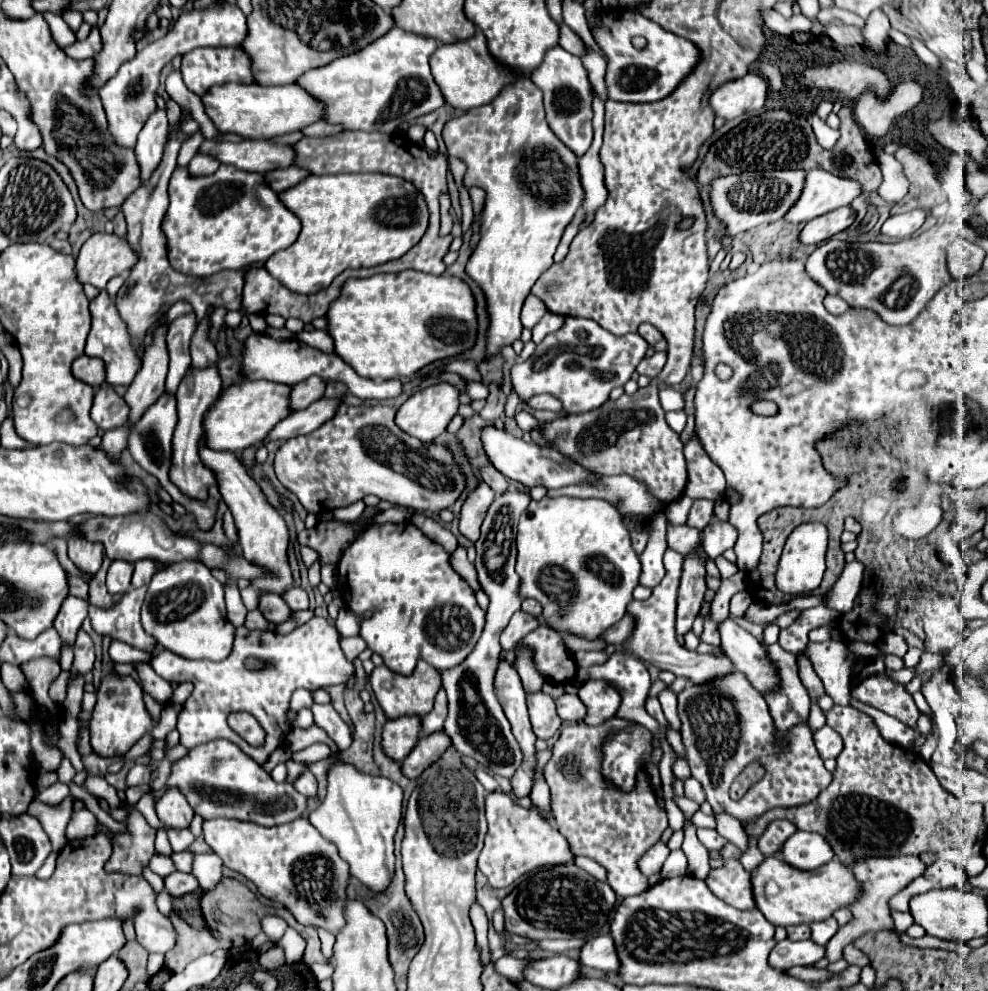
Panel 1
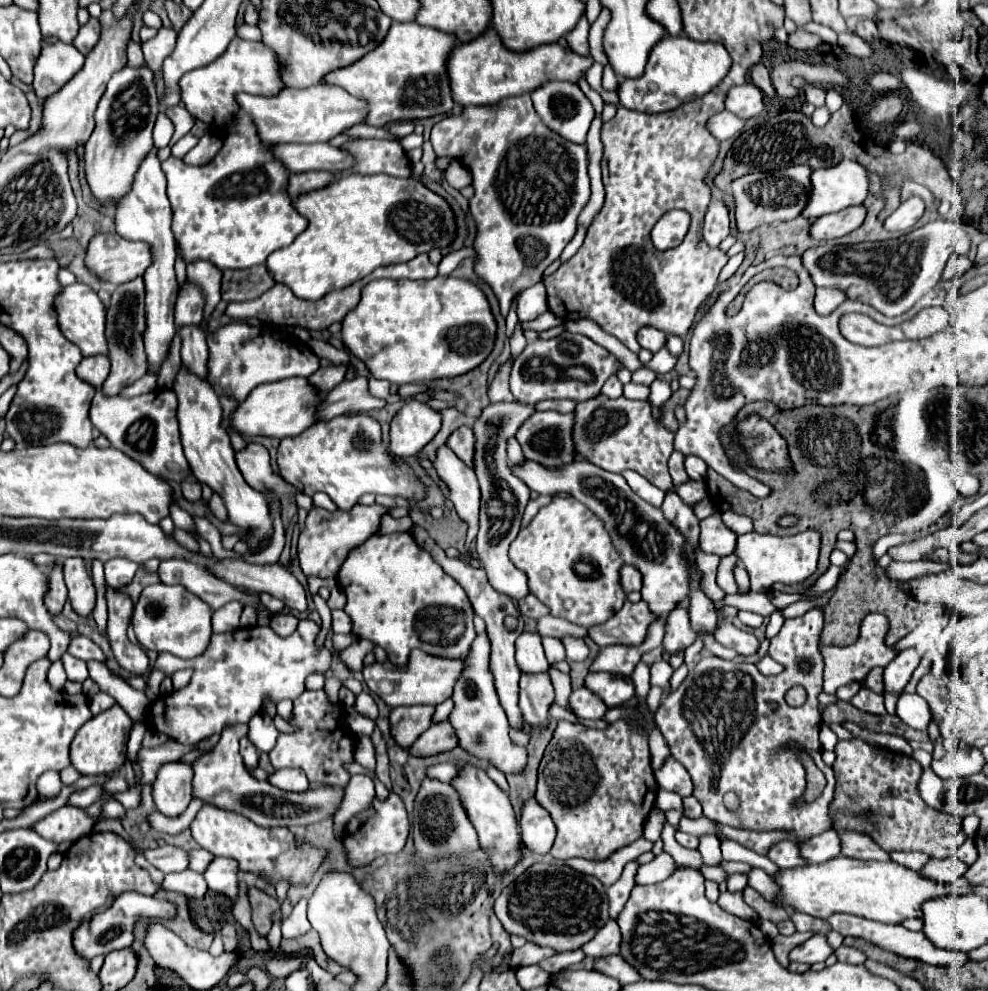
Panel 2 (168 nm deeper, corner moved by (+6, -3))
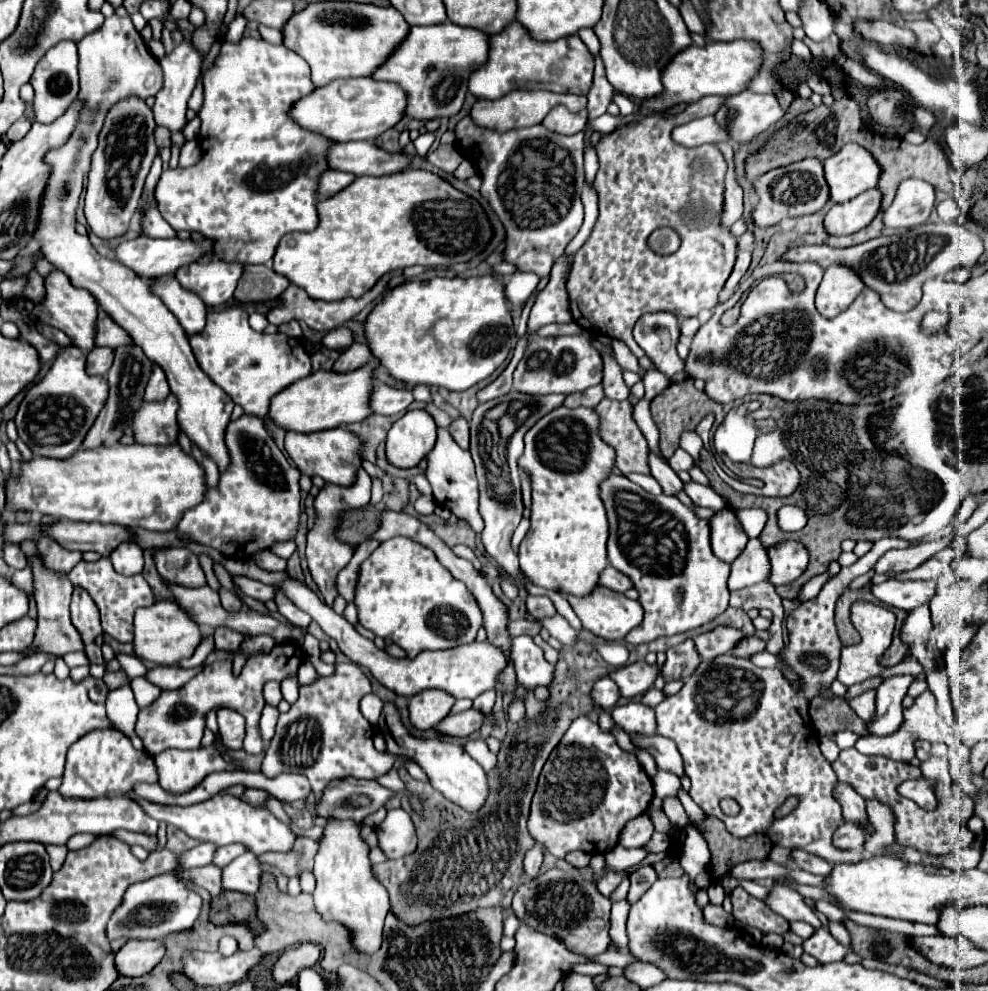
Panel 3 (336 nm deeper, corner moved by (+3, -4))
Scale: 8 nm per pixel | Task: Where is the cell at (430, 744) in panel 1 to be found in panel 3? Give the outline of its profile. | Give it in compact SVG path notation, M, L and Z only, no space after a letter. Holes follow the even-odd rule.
M469 708L465 712L459 714L449 714L443 722L437 724L437 730L447 734L447 736L457 736L457 738L467 738L469 734L473 734L475 730L481 728L483 724L483 714L479 714L479 710Z

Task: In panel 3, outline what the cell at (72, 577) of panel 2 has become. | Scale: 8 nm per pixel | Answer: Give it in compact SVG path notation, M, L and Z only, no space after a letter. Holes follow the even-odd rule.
M77 588L73 592L73 602L71 602L71 622L75 624L77 632L83 638L85 644L85 656L89 658L91 664L101 664L101 648L95 644L95 638L103 632L101 622L99 622L99 610L91 596Z

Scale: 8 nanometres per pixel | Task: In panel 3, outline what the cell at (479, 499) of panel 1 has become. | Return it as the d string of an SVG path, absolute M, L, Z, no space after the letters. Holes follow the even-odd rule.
M437 428L437 444L427 456L427 480L433 488L433 498L439 506L447 506L451 514L455 514L459 520L465 520L473 532L483 530L483 518L479 514L479 488L477 488L477 478L475 478L475 464L469 454L469 450L459 448L459 444L451 438L447 428Z

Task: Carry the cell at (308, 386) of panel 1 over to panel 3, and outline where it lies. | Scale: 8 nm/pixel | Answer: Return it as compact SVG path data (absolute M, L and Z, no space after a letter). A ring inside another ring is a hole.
M355 342L353 346L349 346L349 348L339 356L339 360L335 362L333 370L337 370L337 372L357 370L357 368L361 368L363 364L367 364L369 358L371 358L369 346L367 346L365 342L363 342L363 344L361 344L361 342Z

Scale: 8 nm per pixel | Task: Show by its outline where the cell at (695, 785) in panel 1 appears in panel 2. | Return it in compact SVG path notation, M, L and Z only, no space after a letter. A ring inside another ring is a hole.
M672 757L666 759L664 767L654 773L658 787L664 791L674 791L680 797L690 797L692 795L692 779L688 777L688 771Z

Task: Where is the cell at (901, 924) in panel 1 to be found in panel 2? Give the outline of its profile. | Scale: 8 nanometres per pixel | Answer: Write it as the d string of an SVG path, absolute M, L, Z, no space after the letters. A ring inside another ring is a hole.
M834 857L832 861L820 865L804 865L796 869L780 869L774 875L778 885L778 895L774 905L790 907L812 917L828 919L832 913L860 915L880 923L902 923L904 919L922 917L920 905L932 897L940 895L964 895L970 893L970 883L962 877L950 885L940 885L924 879L920 873L902 867L894 861L858 861L848 857Z

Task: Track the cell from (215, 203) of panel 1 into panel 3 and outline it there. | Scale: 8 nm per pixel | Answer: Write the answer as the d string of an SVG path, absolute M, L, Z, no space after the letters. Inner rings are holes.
M245 36L239 44L229 44L223 42L221 46L221 54L217 56L215 64L211 70L205 72L203 76L203 88L205 88L205 100L203 106L199 110L199 118L201 118L201 132L199 136L203 136L199 140L203 156L199 160L199 164L191 166L191 168L177 168L177 170L165 170L159 178L159 184L155 188L155 198L159 204L159 212L161 216L171 224L173 230L197 230L207 238L215 238L215 252L221 260L225 262L245 262L245 264L265 264L273 258L276 252L279 240L289 234L289 232L311 232L317 228L319 222L319 214L317 214L317 202L319 202L319 194L315 194L315 186L319 184L319 174L323 174L323 170L327 170L327 150L331 150L331 146L335 142L327 142L327 138L323 138L321 134L311 134L311 130L303 130L299 124L295 124L289 118L289 110L291 106L299 100L305 98L307 94L311 94L315 90L313 82L311 82L311 74L309 74L309 66L307 62L297 56L293 50L287 50L287 46L279 44L269 44L265 40L255 40Z

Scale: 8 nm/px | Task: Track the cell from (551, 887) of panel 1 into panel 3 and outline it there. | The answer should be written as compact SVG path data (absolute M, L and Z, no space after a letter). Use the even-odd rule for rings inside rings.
M549 870L539 874L535 880L527 880L513 896L513 912L517 918L543 934L551 934L563 942L575 954L599 956L609 950L609 910L611 900L603 898L597 886L579 876L577 872Z

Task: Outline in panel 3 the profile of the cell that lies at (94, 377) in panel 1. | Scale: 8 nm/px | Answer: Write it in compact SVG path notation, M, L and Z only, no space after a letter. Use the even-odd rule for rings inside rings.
M95 348L87 354L87 374L99 374L105 376L113 364L113 348Z

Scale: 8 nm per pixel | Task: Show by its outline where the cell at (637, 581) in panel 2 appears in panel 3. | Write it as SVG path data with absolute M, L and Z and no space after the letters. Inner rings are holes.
M607 566L607 568L601 572L599 584L605 586L605 588L611 588L611 590L615 590L615 592L625 592L625 590L633 588L633 586L631 586L631 580L629 580L625 574L621 574L619 570L615 570L613 566Z

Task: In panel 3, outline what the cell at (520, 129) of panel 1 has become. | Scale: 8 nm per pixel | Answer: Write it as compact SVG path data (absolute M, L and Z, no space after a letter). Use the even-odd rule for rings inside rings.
M463 118L455 126L455 138L463 156L475 164L483 178L481 194L487 198L491 208L497 212L507 230L505 260L513 262L519 270L531 270L539 276L547 276L553 262L563 254L565 246L573 240L583 224L583 132L575 136L561 136L549 132L545 126L515 128L509 132L493 132L479 128L471 118Z

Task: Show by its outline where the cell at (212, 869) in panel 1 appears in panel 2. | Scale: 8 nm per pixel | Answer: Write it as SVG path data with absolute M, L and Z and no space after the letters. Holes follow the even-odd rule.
M216 857L208 869L204 871L204 881L208 885L210 891L222 893L230 899L238 897L238 865L234 859L226 859L226 857Z

